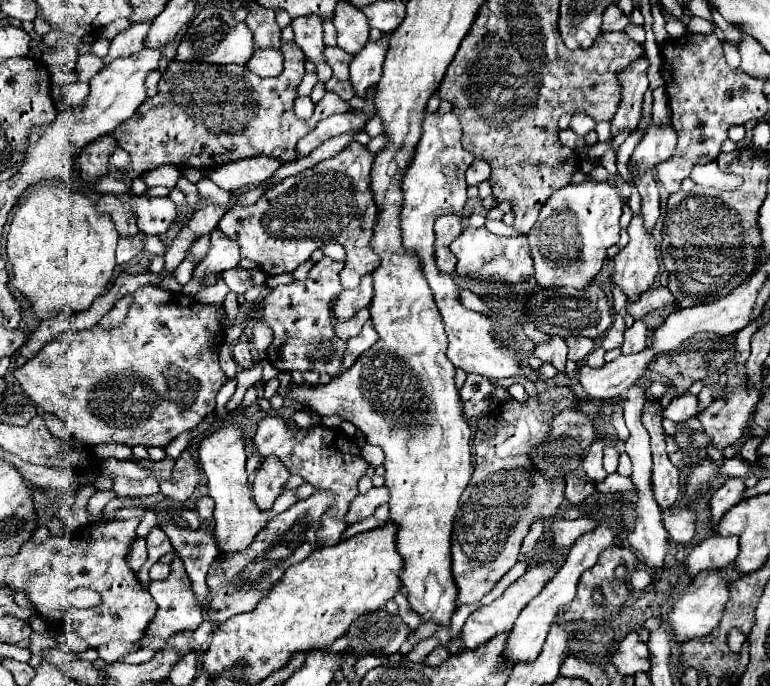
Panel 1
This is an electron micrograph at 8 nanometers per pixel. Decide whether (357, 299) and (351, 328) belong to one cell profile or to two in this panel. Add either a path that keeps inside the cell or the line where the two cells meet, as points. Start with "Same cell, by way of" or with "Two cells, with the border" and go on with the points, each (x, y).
Two cells, with the border (335, 322), (350, 321), (361, 309), (368, 308)

